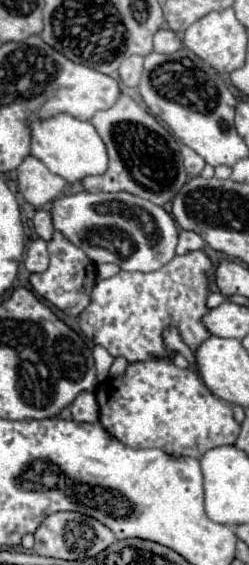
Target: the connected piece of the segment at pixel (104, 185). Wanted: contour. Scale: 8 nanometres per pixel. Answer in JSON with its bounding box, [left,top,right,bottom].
[84,95,186,205]

